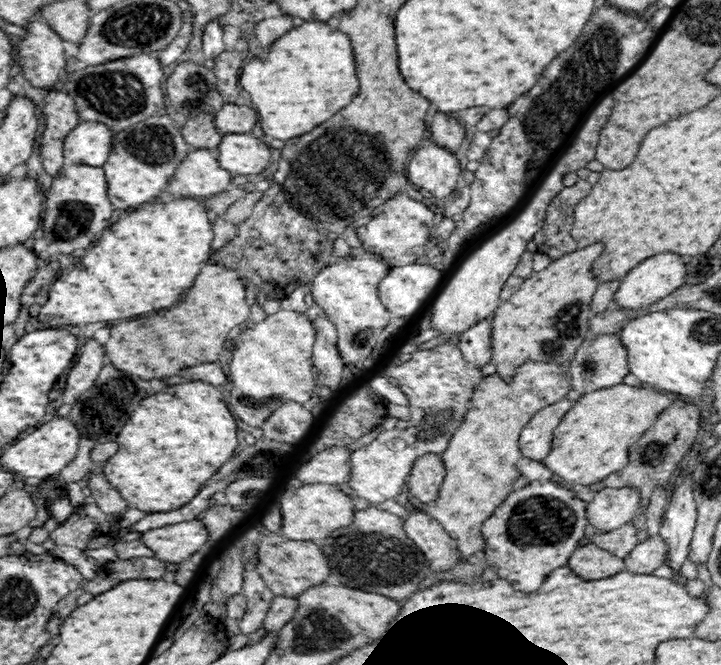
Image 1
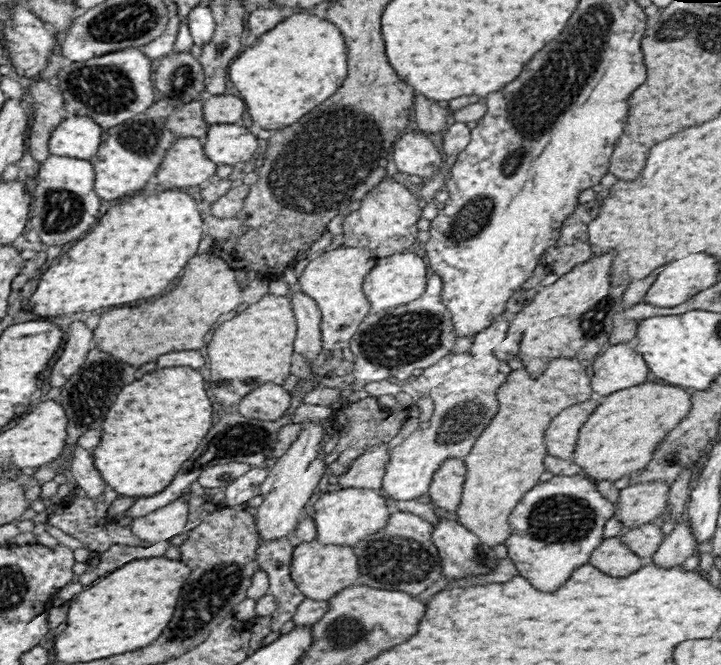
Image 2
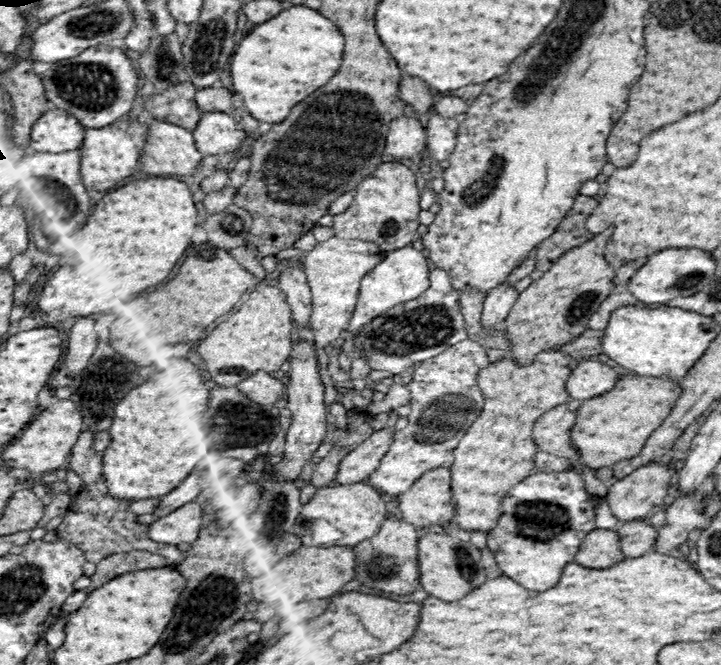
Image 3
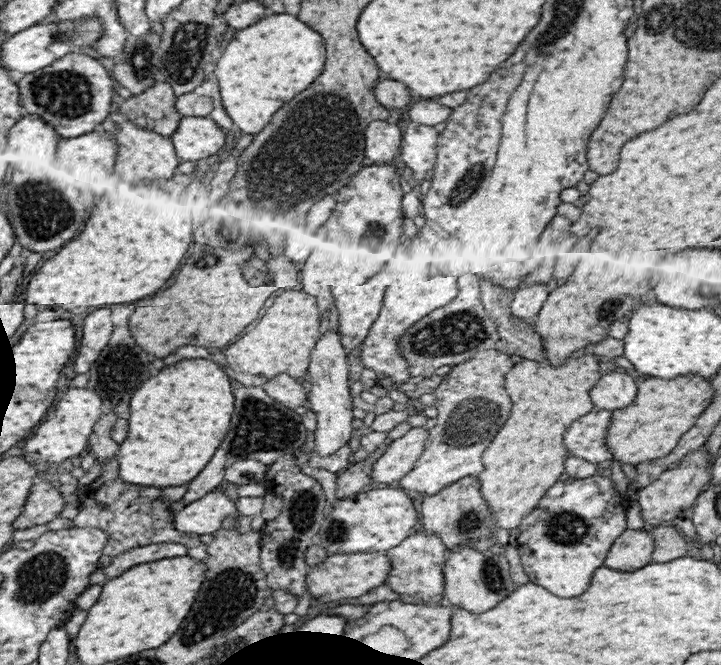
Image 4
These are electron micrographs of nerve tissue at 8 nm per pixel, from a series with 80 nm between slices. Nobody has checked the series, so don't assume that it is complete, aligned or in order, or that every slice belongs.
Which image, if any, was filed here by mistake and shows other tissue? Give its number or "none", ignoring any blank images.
none

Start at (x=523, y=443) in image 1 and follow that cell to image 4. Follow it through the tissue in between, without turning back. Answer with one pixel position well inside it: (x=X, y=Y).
(x=586, y=439)

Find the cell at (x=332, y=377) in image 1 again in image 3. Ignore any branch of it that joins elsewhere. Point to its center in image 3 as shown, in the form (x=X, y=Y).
(x=292, y=281)

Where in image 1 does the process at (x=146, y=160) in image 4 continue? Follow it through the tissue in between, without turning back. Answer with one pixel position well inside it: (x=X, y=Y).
(x=199, y=175)

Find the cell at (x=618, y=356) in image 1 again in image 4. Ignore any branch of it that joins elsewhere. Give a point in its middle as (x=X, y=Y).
(x=614, y=391)

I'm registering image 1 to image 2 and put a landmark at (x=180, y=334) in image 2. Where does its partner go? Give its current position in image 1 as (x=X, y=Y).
(x=195, y=345)

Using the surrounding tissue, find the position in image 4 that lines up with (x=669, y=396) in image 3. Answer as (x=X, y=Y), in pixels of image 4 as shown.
(x=695, y=403)

